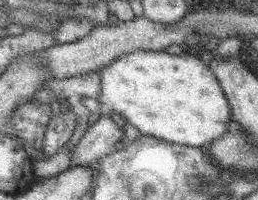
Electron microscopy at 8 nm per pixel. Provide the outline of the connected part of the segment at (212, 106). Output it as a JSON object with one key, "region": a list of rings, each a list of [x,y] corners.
{"region":[[[138,49],[108,63],[100,70],[100,74],[103,89],[97,99],[101,108],[99,112],[92,113],[92,123],[108,116],[109,112],[116,112],[140,131],[141,135],[196,148],[207,148],[219,137],[225,137],[225,133],[229,133],[233,109],[216,73],[209,67],[206,59],[200,56],[195,57],[185,51],[171,55],[164,50]]]}

